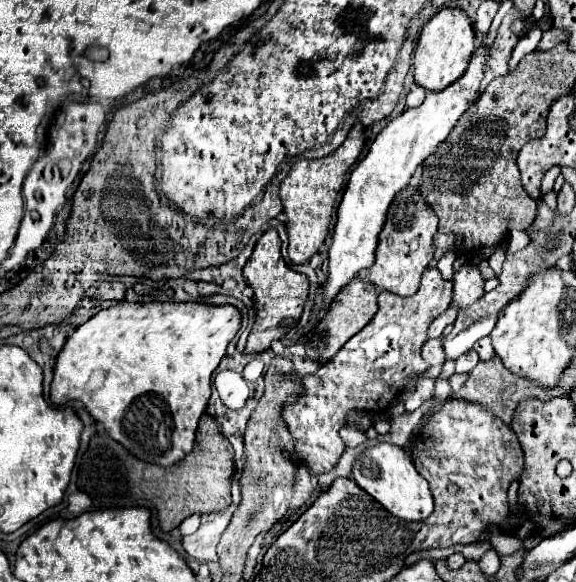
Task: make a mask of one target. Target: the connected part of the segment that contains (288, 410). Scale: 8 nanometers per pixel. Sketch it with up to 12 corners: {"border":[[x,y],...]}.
{"border":[[452,281],[380,291],[378,313],[286,399],[292,457],[328,473],[350,411],[382,413],[422,359]]}

